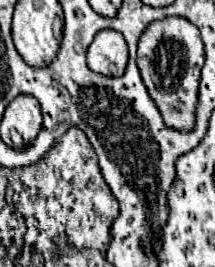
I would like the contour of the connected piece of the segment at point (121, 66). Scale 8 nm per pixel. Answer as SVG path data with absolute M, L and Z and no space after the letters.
M101 30L87 48L87 66L105 76L121 76L127 68L127 42L115 30Z

